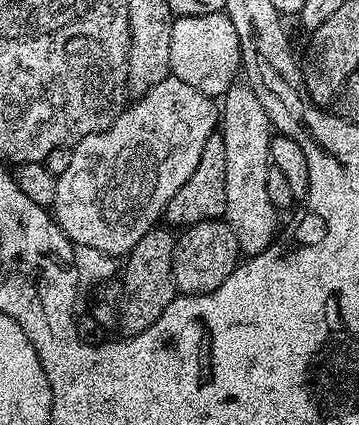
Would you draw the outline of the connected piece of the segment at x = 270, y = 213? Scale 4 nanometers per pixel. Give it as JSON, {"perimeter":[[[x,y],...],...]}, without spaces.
{"perimeter":[[[234,83],[225,93],[219,113],[219,132],[227,151],[227,207],[224,220],[237,236],[242,254],[261,253],[278,236],[279,211],[267,196],[267,171],[271,167],[269,144],[273,142],[275,133],[263,103],[259,103],[259,95],[255,95],[248,84]]]}

